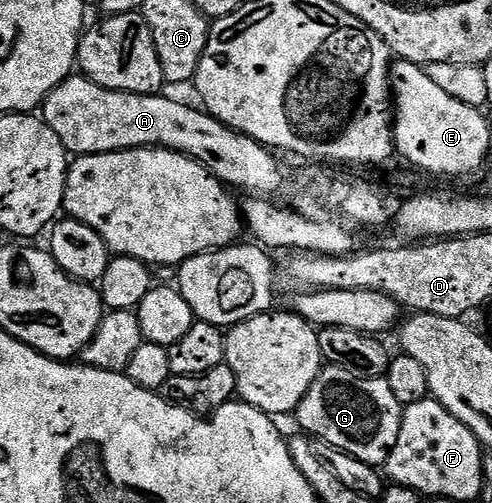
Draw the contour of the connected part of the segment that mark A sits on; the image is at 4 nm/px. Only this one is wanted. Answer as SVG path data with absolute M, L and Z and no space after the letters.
M72 75L45 98L41 106L43 122L61 139L68 154L116 153L126 149L172 149L184 153L194 161L200 161L218 181L232 190L248 189L251 195L275 195L286 183L283 165L276 154L266 145L257 143L249 135L238 133L225 123L221 123L212 113L202 107L194 109L183 101L174 101L154 93L122 93L101 87L82 75Z

